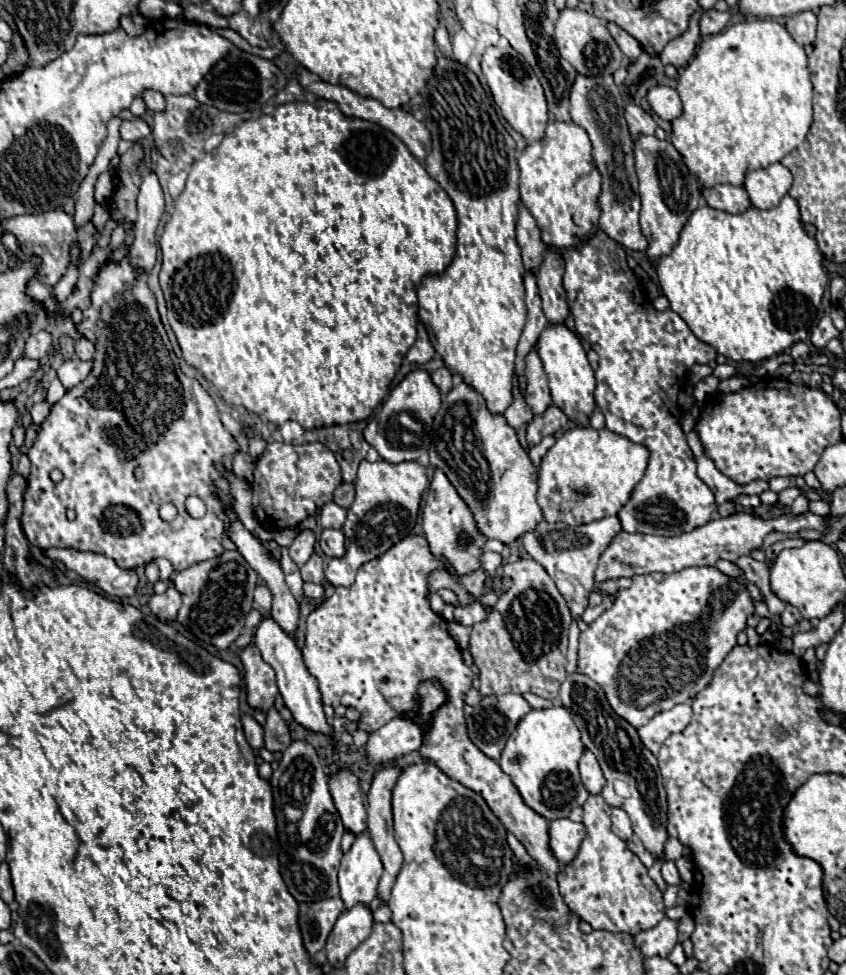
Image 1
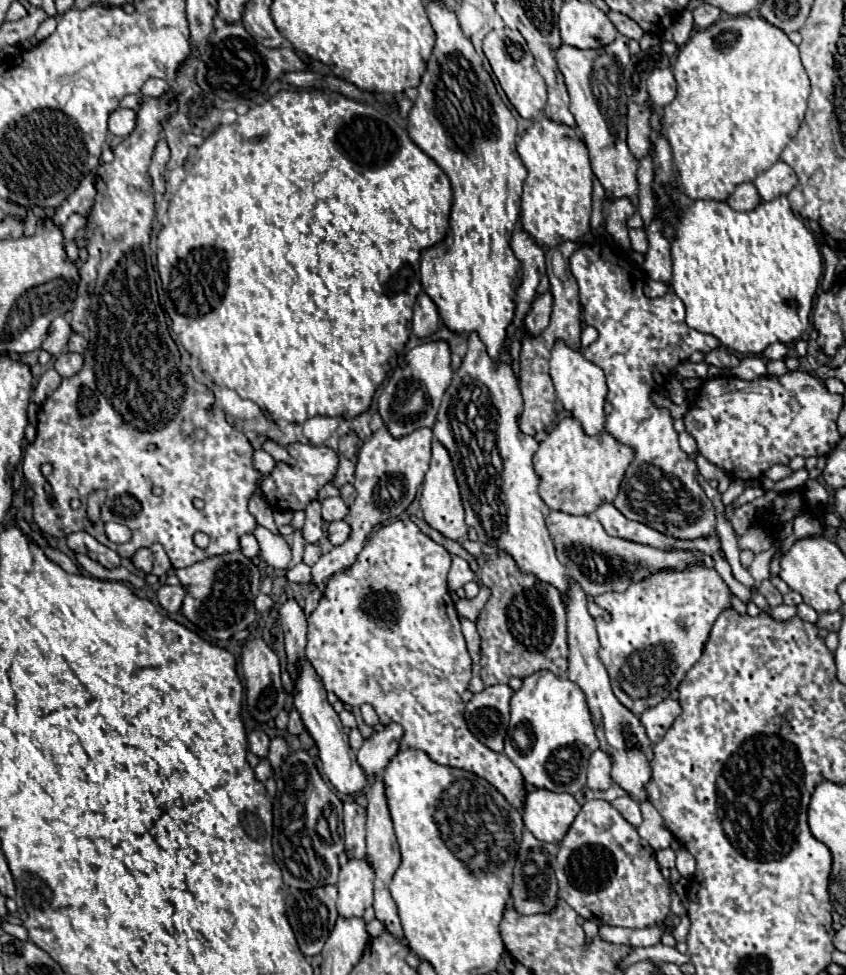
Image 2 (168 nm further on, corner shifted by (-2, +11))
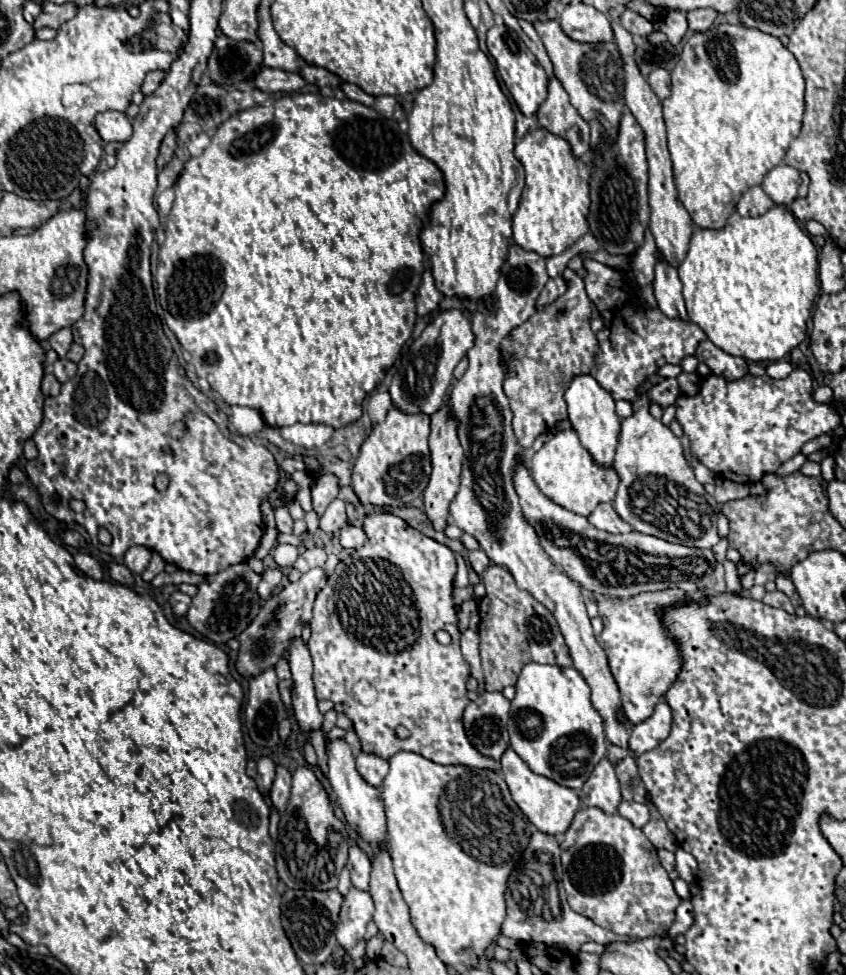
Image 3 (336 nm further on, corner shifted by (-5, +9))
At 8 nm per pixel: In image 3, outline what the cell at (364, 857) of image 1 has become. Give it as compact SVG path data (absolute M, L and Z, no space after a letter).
M350 888L348 896L344 896L340 918L336 924L336 942L340 948L350 952L364 938L366 924L372 920L372 912L374 902L370 892Z

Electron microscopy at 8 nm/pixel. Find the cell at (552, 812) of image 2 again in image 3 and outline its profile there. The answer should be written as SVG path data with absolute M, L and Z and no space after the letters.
M508 748L502 754L502 774L504 774L506 782L508 782L512 798L516 798L516 804L520 806L520 810L528 816L528 820L540 832L556 836L556 834L562 834L562 832L568 830L568 826L570 826L578 806L580 806L580 798L578 798L578 794L572 788L560 786L560 784L556 784L554 780L550 780L546 776L534 774L528 768L528 764L512 748Z

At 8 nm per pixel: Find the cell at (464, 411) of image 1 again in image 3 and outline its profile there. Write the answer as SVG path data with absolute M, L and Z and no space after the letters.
M514 244L508 250L508 258L502 264L500 278L496 282L496 300L484 300L480 310L474 312L472 332L476 336L476 342L472 350L468 350L470 366L448 392L452 414L460 420L458 438L464 448L462 484L450 504L450 516L460 530L472 534L478 540L478 544L484 548L494 564L506 566L512 572L516 584L522 590L528 590L554 614L564 642L570 650L572 666L584 676L586 684L592 690L590 700L604 720L604 734L608 744L626 748L632 724L618 722L618 714L622 714L620 690L614 676L610 674L608 658L592 632L582 590L558 566L554 566L548 554L544 554L536 532L528 522L524 522L524 516L520 514L520 504L512 486L512 466L516 464L516 456L524 460L524 452L518 446L516 436L512 434L512 412L508 406L508 398L504 398L502 390L504 362L500 362L498 346L512 328L520 326L534 314L536 300L548 278L550 276L546 274L546 260L534 252L520 250L520 246Z

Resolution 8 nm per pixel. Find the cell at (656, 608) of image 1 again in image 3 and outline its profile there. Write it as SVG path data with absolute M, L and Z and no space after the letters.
M660 590L622 600L598 600L598 614L604 620L604 630L598 636L598 642L608 656L612 676L616 678L622 694L624 712L632 724L640 724L648 716L652 716L656 702L664 698L666 690L672 686L682 666L680 652L676 650L676 644L672 642L672 638L668 638L668 632L662 626L662 612L680 600L700 600L704 596L706 594L698 594L696 598L690 598L680 590Z

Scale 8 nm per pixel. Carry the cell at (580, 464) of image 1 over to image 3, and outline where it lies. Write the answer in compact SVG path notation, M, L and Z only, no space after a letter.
M564 430L554 434L530 460L530 474L536 486L552 498L556 504L572 510L574 514L588 516L600 502L612 502L616 494L616 470L600 470L592 462L590 452L580 444L574 430Z

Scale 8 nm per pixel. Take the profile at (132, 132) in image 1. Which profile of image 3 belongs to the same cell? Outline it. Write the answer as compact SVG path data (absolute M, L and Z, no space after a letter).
M102 112L94 118L94 128L104 142L126 142L132 136L132 124L122 112Z

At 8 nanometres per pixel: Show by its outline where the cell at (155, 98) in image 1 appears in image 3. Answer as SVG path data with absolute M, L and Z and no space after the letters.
M162 70L148 72L148 74L146 74L146 78L144 78L144 84L142 84L142 94L152 94L152 92L160 86L160 82L162 82L164 74L166 74L166 72L162 72Z

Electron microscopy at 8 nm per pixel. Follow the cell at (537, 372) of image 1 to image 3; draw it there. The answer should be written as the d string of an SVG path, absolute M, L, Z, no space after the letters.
M560 274L560 276L556 276L556 278L550 278L550 280L548 280L548 284L544 286L542 294L540 294L540 302L536 304L536 308L538 308L538 310L542 310L548 302L554 302L560 294L564 294L564 292L566 292L566 286L568 286L568 282L564 280L564 276L562 276L562 274Z

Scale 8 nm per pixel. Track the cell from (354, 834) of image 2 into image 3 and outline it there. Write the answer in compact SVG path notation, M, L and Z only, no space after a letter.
M350 846L350 858L346 868L350 870L350 878L352 878L352 886L356 890L368 890L368 882L370 882L370 860L368 856L358 848L358 846Z

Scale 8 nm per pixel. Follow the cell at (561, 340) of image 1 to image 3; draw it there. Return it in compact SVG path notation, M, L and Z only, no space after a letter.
M576 376L572 384L568 386L564 398L568 404L570 424L578 432L582 446L592 454L594 462L600 468L612 468L616 446L618 446L618 436L620 436L620 422L622 422L614 410L612 396L592 376Z

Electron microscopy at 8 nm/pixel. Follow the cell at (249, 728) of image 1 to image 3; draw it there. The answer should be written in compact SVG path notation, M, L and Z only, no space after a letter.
M262 756L258 760L258 778L256 778L256 784L258 784L258 790L262 796L270 794L270 786L274 782L274 776L276 776L276 764L268 756Z

